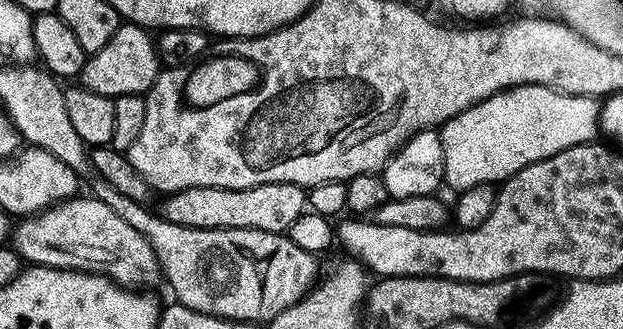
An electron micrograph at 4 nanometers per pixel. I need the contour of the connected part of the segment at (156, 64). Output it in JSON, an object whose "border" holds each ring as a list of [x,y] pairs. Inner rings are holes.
{"border":[[[125,21],[118,28],[118,32],[110,36],[110,41],[103,48],[98,48],[98,52],[85,57],[78,82],[90,92],[98,92],[98,96],[107,98],[117,98],[127,94],[144,96],[155,84],[161,69],[162,63],[159,54],[156,53],[153,35],[145,27]]]}

